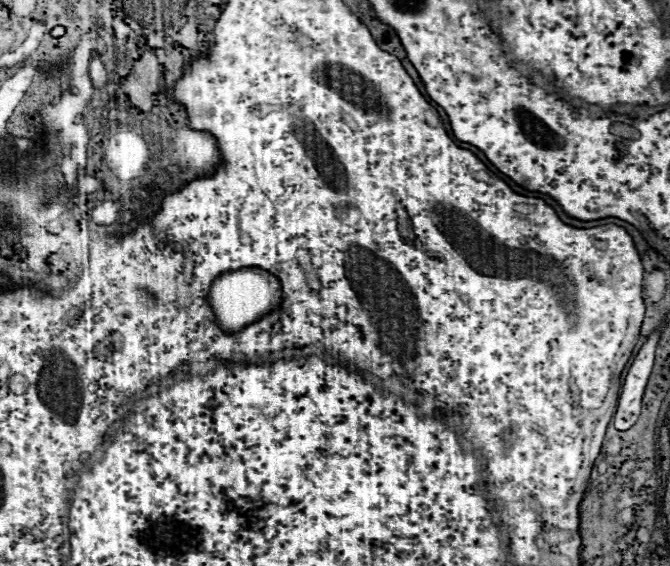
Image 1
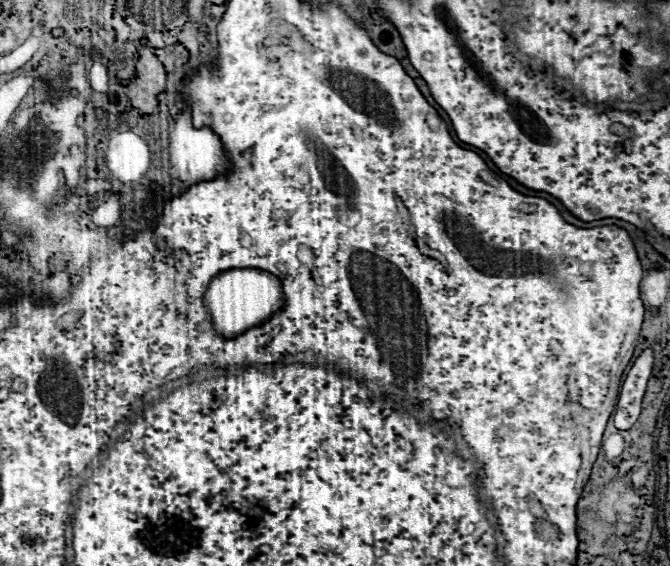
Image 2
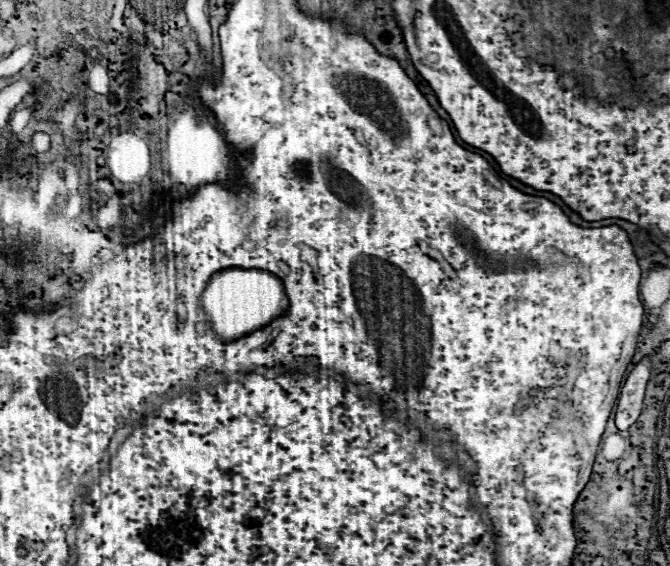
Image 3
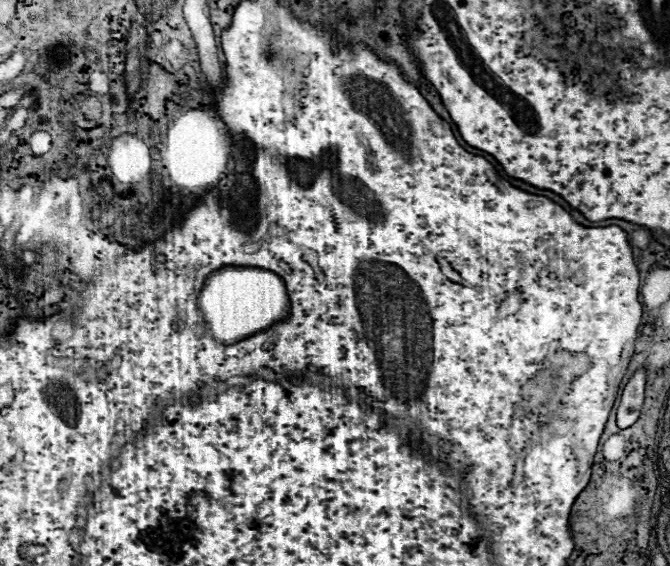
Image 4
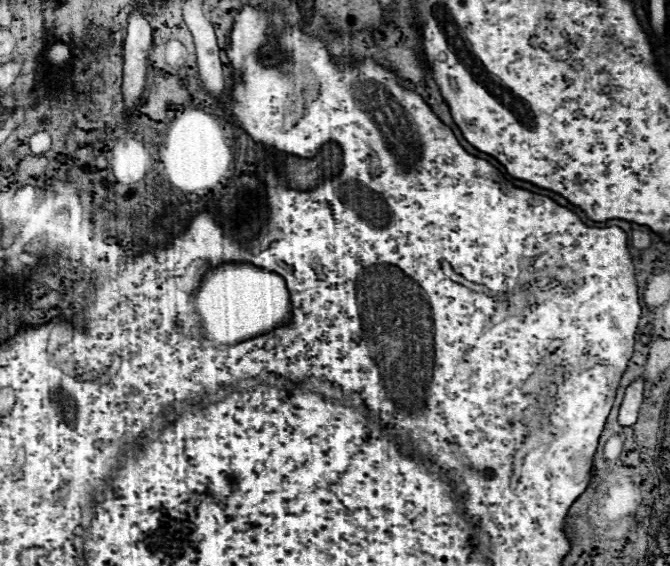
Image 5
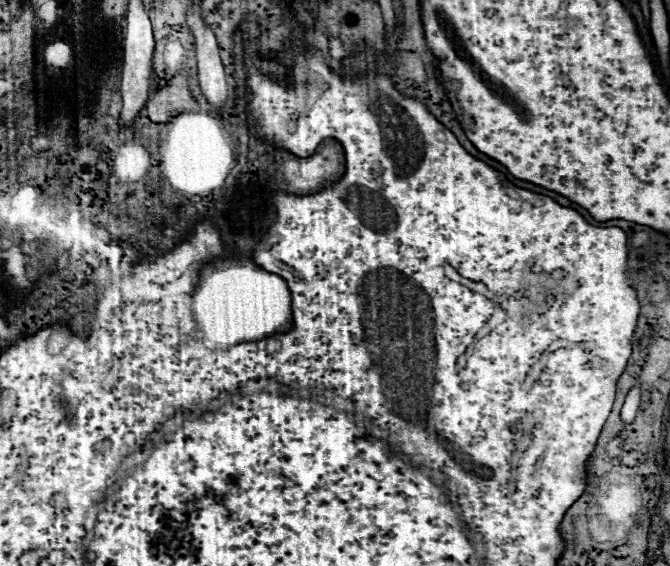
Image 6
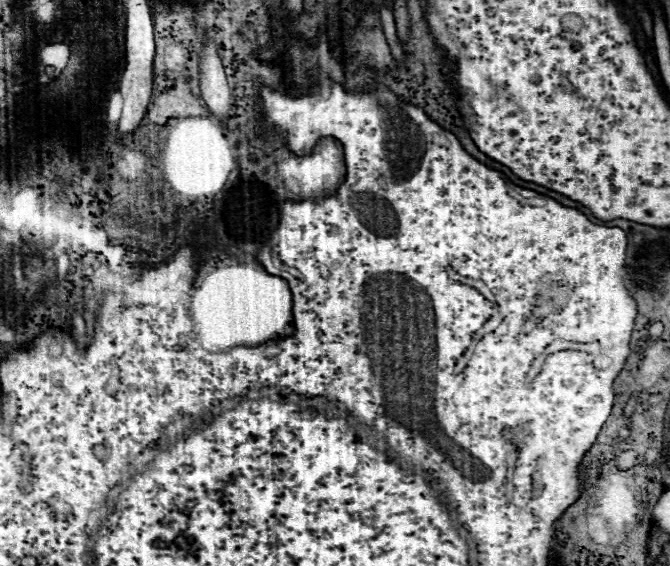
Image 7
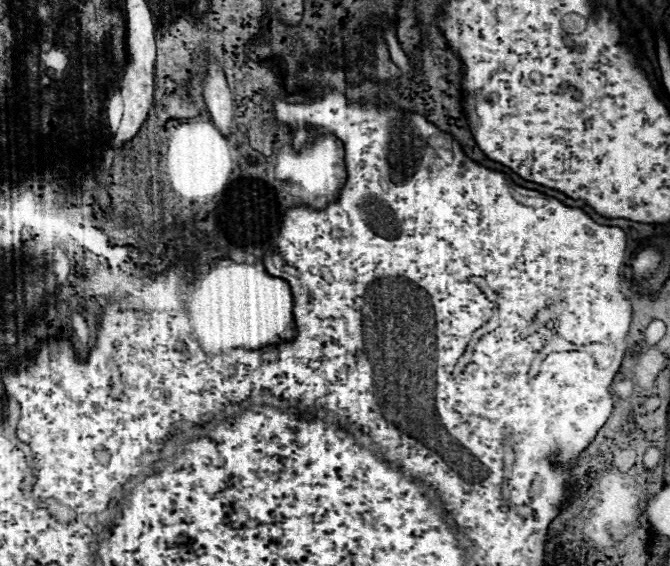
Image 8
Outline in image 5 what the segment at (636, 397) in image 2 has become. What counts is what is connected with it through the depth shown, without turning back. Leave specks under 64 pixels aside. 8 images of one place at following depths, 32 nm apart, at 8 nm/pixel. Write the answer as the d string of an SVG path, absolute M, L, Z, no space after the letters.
M638 376L624 392L624 400L622 400L622 406L618 412L620 426L632 426L636 422L638 412L640 412L640 404L644 400L642 392L644 392L644 380L642 380L642 376Z

